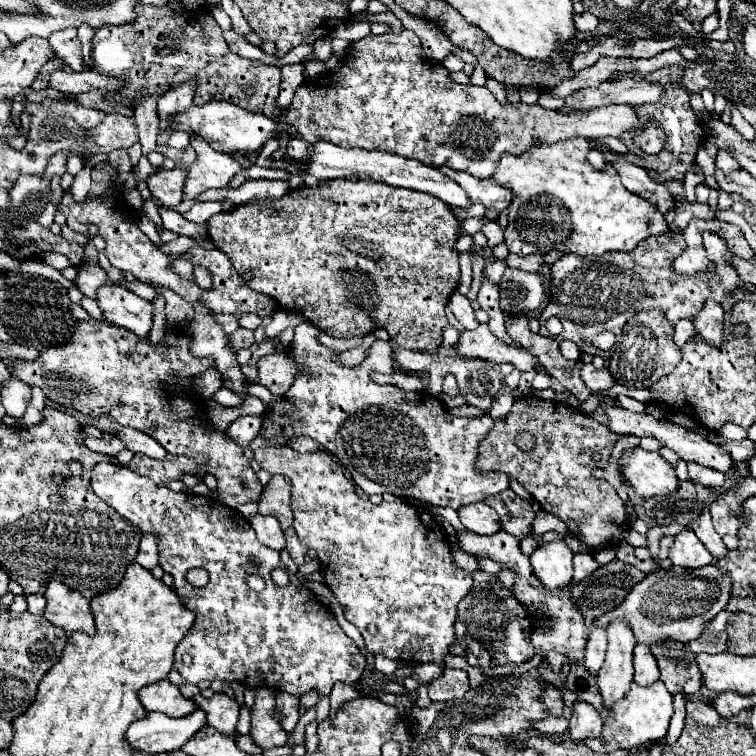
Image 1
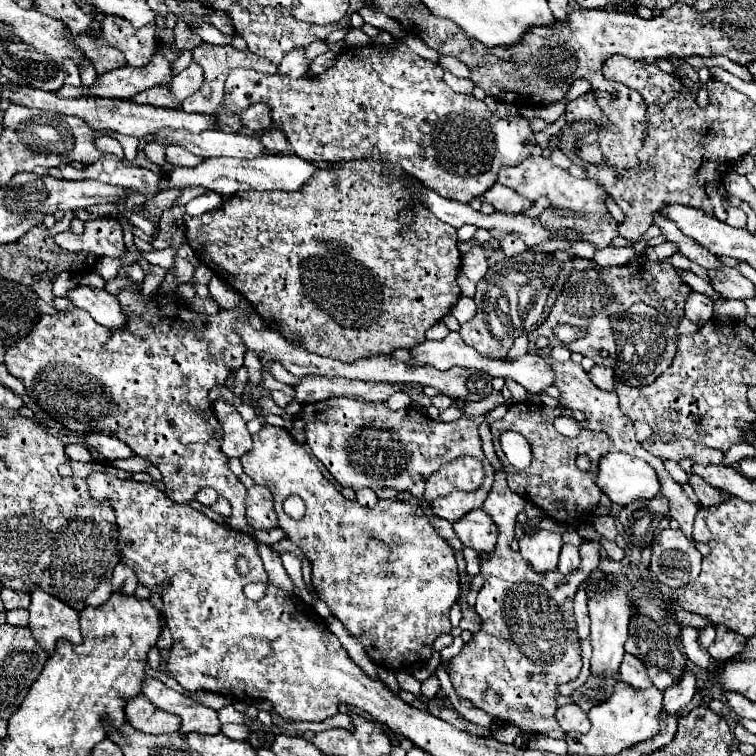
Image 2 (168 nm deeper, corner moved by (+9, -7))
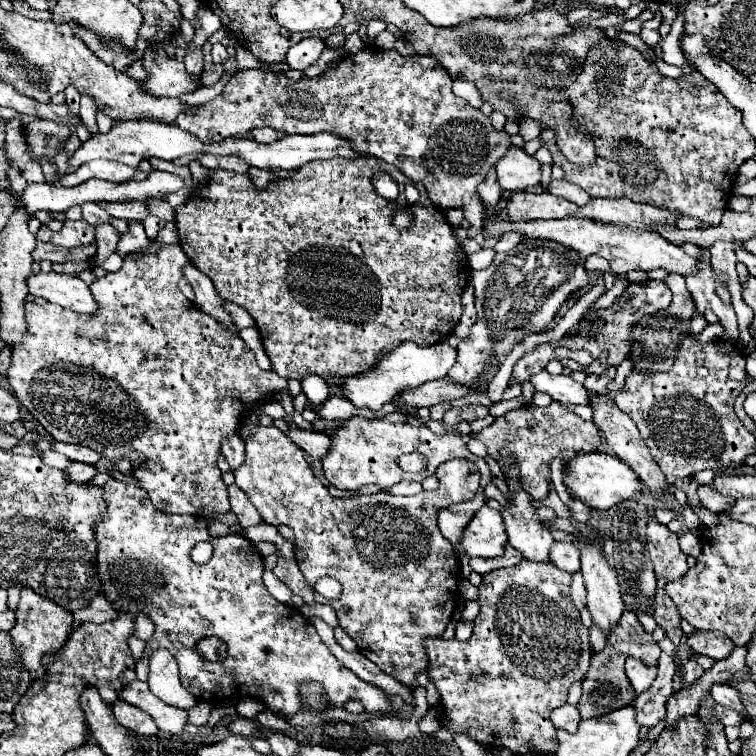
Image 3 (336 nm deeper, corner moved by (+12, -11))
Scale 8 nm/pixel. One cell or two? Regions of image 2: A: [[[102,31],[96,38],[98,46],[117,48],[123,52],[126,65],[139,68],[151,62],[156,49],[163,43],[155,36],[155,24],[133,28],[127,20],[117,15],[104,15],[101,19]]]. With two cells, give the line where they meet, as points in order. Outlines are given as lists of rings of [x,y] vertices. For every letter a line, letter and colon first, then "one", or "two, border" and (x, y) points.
A: one

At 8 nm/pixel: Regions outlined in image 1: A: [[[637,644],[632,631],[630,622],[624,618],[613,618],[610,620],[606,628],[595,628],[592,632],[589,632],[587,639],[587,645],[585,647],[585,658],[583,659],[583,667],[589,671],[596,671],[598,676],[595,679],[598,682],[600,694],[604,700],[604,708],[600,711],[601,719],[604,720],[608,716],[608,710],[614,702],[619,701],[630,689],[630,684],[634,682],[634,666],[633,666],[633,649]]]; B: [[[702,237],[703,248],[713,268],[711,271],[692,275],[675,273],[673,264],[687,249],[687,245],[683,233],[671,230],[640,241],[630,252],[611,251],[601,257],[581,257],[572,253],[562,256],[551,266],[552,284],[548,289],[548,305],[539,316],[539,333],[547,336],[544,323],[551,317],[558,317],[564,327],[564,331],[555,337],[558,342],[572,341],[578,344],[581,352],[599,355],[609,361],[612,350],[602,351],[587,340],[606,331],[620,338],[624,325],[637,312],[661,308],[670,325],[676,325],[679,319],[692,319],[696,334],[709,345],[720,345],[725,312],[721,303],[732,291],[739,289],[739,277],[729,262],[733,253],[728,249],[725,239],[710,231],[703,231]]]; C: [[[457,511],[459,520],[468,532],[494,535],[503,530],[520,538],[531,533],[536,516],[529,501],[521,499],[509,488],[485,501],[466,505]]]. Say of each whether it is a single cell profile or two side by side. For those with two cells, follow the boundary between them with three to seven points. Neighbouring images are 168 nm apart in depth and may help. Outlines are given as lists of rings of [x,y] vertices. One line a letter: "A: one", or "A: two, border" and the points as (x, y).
A: two, border (605, 628), (606, 648), (604, 650), (603, 662), (597, 671)
B: two, border (720, 304), (713, 298), (707, 298), (703, 302), (701, 309), (693, 317), (693, 320)
C: two, border (485, 501), (498, 515), (501, 529)

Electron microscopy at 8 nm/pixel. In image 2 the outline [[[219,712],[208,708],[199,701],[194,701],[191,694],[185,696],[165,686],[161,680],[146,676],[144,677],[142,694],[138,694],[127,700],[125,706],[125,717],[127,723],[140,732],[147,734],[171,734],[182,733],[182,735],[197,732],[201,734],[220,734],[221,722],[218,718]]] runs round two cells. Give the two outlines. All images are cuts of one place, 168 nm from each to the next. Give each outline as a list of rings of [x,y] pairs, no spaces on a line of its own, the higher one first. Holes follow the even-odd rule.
[[[151,676],[144,677],[142,693],[156,707],[179,716],[178,733],[182,735],[190,734],[190,732],[210,735],[221,733],[219,712],[199,701],[194,701],[191,694],[187,696],[180,694],[165,686],[161,680]]]
[[[143,693],[127,700],[125,717],[133,728],[147,734],[171,734],[180,728],[179,716],[156,707]]]

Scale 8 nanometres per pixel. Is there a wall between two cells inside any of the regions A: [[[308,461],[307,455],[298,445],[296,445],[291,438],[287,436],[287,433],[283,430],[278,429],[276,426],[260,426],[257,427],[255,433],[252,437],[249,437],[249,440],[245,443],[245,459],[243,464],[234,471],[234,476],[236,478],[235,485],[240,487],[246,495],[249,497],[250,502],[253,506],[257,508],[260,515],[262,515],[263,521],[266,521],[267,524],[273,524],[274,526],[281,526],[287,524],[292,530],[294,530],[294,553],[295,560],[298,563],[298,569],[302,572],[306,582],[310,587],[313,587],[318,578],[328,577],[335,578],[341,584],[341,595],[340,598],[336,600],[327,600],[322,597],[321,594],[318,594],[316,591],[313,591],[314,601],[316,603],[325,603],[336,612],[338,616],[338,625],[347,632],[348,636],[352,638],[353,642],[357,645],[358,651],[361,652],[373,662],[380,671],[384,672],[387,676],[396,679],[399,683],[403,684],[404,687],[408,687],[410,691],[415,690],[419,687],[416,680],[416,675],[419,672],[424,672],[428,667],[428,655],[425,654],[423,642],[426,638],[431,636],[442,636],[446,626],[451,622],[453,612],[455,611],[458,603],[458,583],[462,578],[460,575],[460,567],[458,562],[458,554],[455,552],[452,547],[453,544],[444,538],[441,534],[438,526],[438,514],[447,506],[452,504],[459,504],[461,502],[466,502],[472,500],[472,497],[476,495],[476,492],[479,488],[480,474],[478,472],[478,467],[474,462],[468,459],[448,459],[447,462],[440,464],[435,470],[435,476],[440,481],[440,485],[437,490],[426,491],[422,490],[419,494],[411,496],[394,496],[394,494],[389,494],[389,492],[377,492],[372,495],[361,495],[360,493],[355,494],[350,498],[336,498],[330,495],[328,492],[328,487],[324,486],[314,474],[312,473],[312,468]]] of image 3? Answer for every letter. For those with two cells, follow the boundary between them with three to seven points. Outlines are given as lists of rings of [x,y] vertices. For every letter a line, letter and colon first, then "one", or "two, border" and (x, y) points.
A: one

